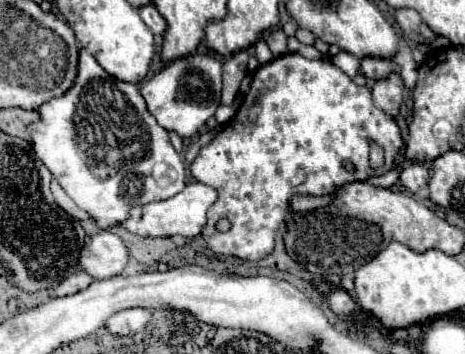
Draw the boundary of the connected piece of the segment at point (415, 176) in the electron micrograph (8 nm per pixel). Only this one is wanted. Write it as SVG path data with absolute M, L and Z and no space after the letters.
M420 163L408 165L408 167L402 171L402 175L400 175L402 185L404 185L408 191L412 191L412 193L416 193L422 185L426 185L428 179L430 179L428 167L424 167L424 165L420 165Z

